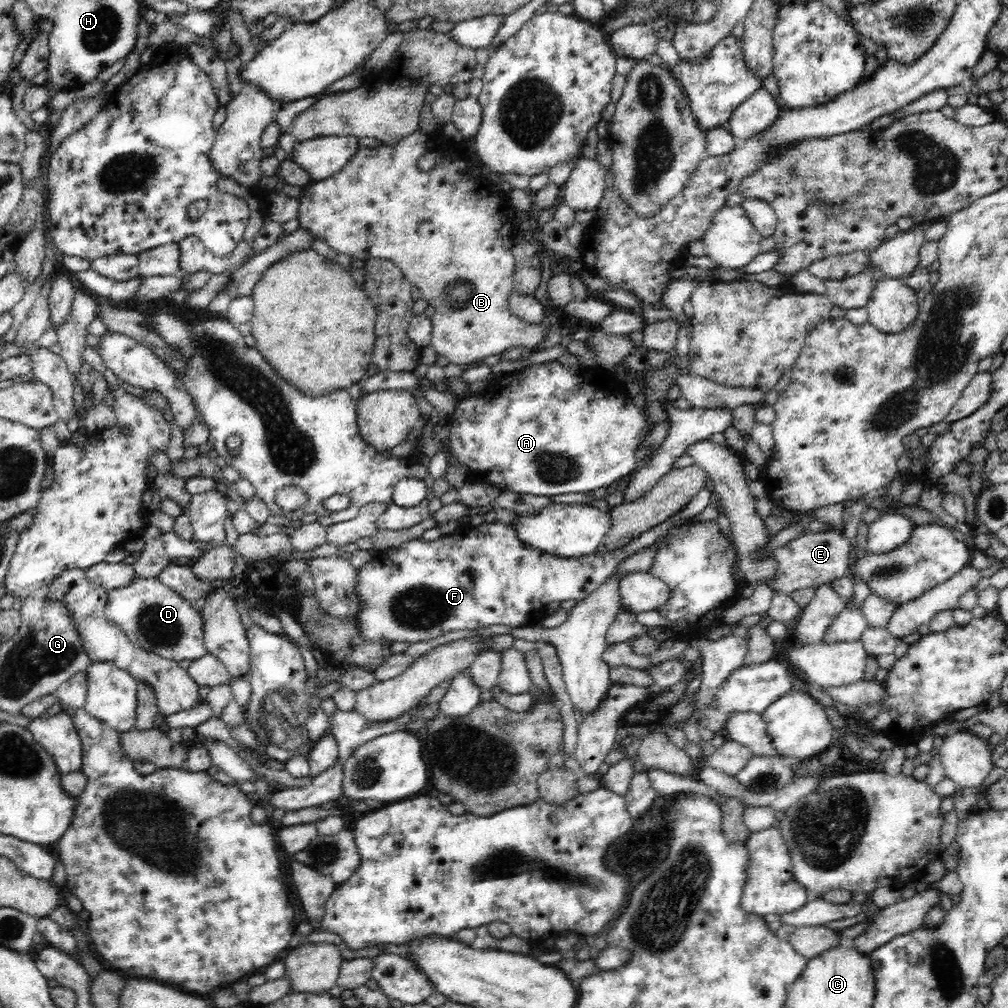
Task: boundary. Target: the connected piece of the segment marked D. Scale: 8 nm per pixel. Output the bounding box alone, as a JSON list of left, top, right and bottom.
[106,576,209,664]

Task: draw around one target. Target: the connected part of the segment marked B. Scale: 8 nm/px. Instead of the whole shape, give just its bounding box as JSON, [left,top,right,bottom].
[298,130,549,364]

